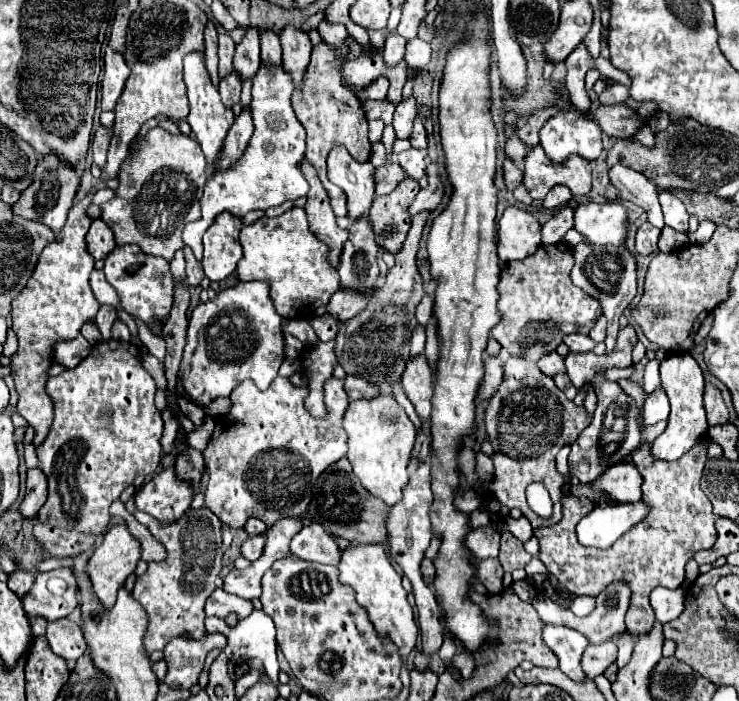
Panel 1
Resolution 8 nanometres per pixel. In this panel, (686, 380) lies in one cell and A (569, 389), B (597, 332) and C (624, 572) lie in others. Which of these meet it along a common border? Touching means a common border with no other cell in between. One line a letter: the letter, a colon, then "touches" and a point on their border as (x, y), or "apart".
A: apart
B: apart
C: touches (687, 450)

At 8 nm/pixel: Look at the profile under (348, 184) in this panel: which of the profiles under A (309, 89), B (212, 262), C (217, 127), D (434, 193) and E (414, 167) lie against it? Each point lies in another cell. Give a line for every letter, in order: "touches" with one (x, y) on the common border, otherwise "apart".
A: touches (332, 181)
B: apart
C: apart
D: apart
E: apart

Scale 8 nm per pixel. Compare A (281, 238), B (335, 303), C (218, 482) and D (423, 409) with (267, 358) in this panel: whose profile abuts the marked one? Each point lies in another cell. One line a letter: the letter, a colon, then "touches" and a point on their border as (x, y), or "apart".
A: touches (268, 294)
B: apart
C: touches (254, 384)
D: apart

